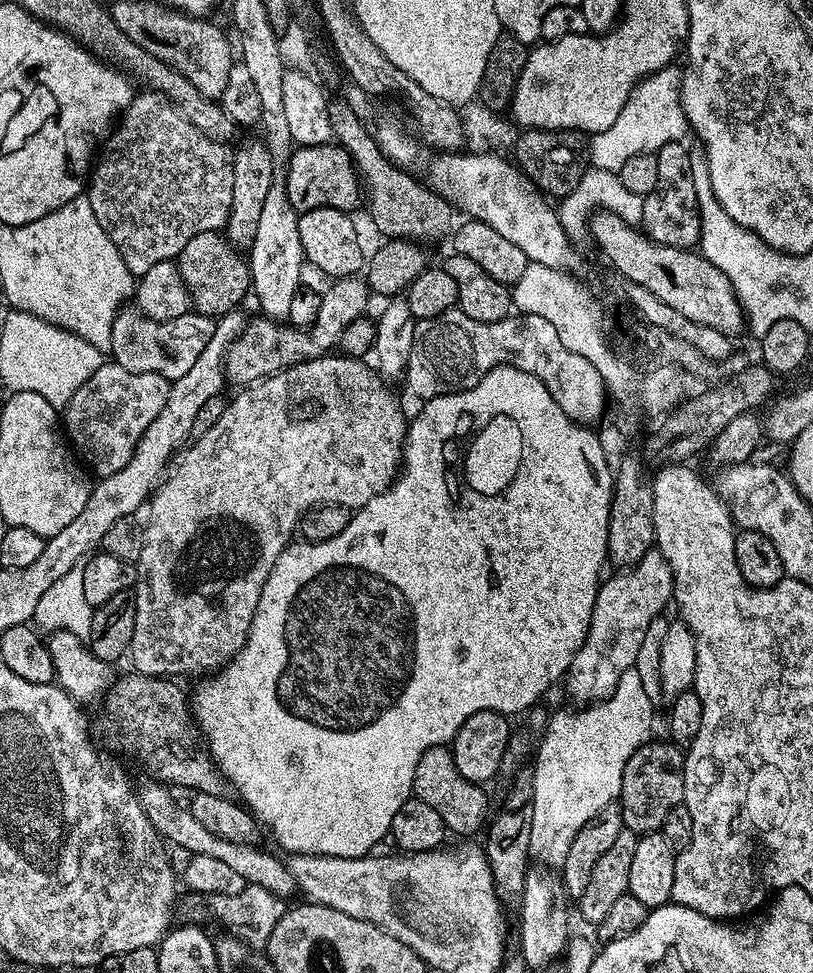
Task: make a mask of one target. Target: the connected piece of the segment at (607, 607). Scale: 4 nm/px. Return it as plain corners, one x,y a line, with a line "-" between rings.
659,550
642,554
637,564
615,573
603,581
596,594
590,626
574,662
566,673
568,692
577,700
577,705
587,706
605,700
618,686
618,678
626,670
635,668
638,646
646,638
646,626
655,616
661,615
670,604
672,595
672,571

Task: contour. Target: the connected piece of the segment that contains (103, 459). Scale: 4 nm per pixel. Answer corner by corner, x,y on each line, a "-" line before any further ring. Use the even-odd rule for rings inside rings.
104,362
74,390
74,398
62,409
62,428
75,455
97,477
118,474
130,462
146,426
166,406
169,394
170,382
162,374
134,374
115,362

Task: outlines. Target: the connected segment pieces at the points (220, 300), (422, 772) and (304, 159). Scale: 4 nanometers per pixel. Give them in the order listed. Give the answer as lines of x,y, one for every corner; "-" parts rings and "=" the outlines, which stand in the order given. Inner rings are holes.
219,231
197,234
186,243
175,261
182,274
182,282
186,282
192,307
201,316
219,318
227,312
237,311
247,296
249,299
252,275
248,261
245,253
228,241
227,235
=
439,744
422,758
418,758
418,766
414,770
412,782
412,796
415,799
427,802
442,817
445,829
449,833
457,832
460,838
472,838
476,831
483,829
486,824
488,812
488,796
481,785
470,782
458,774
458,766
454,766
454,758
451,751
445,745
-
484,815
485,820
484,820
=
335,142
297,147
288,163
284,185
290,206
297,214
315,208
333,208
339,212
351,213
352,208
359,204
361,207
362,204
362,181
356,172
356,163
347,150

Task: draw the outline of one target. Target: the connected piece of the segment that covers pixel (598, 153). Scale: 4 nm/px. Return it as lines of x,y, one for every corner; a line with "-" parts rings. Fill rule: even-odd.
676,64
643,78
630,92
626,105
609,130
595,132
588,142
588,158
598,169
619,173
623,163
634,154
655,153
670,141
682,142
690,129
681,106
681,78
683,71

